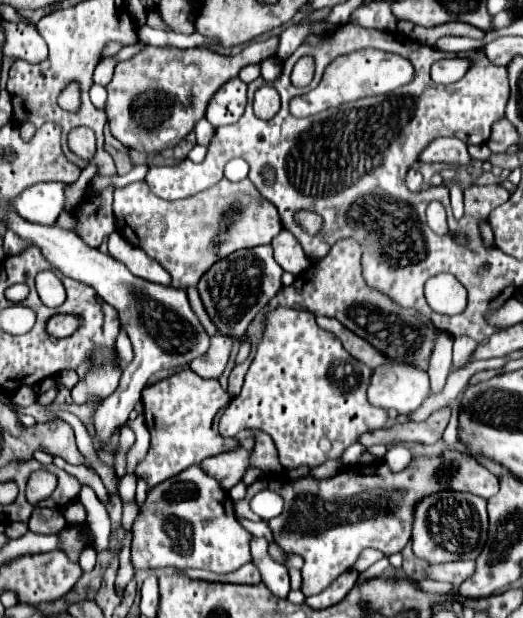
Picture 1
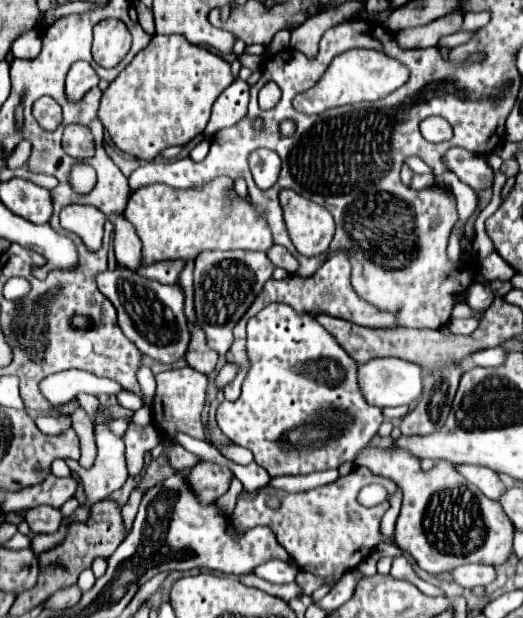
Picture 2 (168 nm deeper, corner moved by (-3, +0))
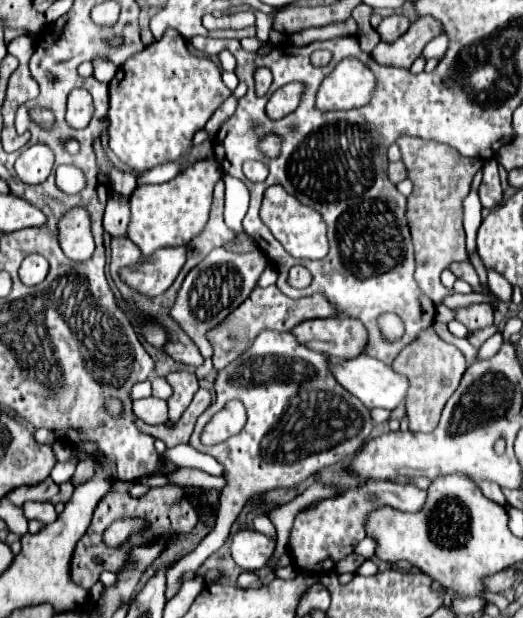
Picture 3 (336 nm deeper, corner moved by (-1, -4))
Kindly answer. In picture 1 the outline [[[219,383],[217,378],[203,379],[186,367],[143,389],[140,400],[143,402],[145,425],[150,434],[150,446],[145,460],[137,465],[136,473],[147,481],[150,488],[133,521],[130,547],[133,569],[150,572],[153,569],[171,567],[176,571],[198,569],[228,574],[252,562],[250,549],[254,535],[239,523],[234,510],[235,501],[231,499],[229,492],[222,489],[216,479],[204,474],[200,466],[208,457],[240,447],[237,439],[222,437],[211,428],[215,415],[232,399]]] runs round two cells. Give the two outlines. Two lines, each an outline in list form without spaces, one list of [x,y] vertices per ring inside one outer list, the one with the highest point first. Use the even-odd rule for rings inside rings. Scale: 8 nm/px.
[[[186,367],[176,370],[175,373],[157,383],[145,386],[140,400],[143,402],[145,425],[150,434],[150,446],[145,460],[137,465],[136,473],[138,477],[143,477],[147,481],[149,487],[155,487],[165,479],[178,475],[187,467],[200,465],[208,457],[231,452],[236,447],[240,447],[237,439],[222,437],[211,428],[215,415],[232,399],[219,383],[217,378],[203,379]]]
[[[200,465],[187,467],[178,475],[165,479],[155,487],[150,487],[147,496],[144,496],[144,501],[139,506],[139,514],[133,521],[130,547],[133,569],[150,572],[153,569],[171,567],[176,571],[198,569],[228,574],[252,562],[250,549],[254,535],[239,523],[235,515],[234,502],[229,492],[222,489],[216,479],[204,474]]]

